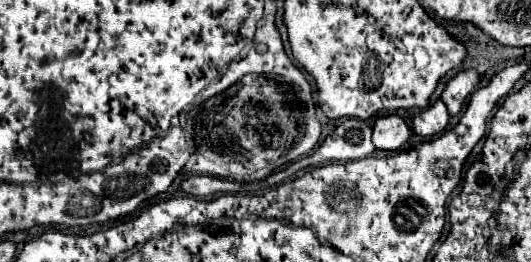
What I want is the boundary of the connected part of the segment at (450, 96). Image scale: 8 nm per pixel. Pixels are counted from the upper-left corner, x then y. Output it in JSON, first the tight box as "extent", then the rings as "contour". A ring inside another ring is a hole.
{"extent":[441,70,481,116],"contour":[[[463,70],[449,80],[449,84],[441,94],[441,100],[445,102],[451,116],[457,116],[461,112],[467,96],[471,96],[477,90],[479,82],[481,82],[481,76],[477,74],[477,70]]]}

